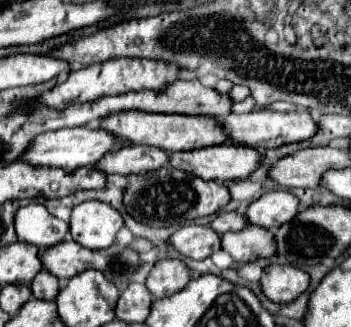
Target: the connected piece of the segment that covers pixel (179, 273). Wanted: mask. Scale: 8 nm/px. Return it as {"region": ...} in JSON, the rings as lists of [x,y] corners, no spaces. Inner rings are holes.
{"region":[[[159,259],[149,277],[147,289],[151,291],[153,299],[163,299],[171,293],[181,291],[189,283],[189,269],[183,265],[181,259]]]}

